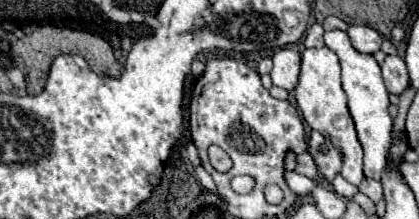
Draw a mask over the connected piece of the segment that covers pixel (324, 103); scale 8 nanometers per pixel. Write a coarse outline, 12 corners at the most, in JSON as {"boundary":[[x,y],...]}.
{"boundary":[[305,49],[295,101],[303,121],[341,151],[341,175],[359,185],[357,139],[339,59]]}

